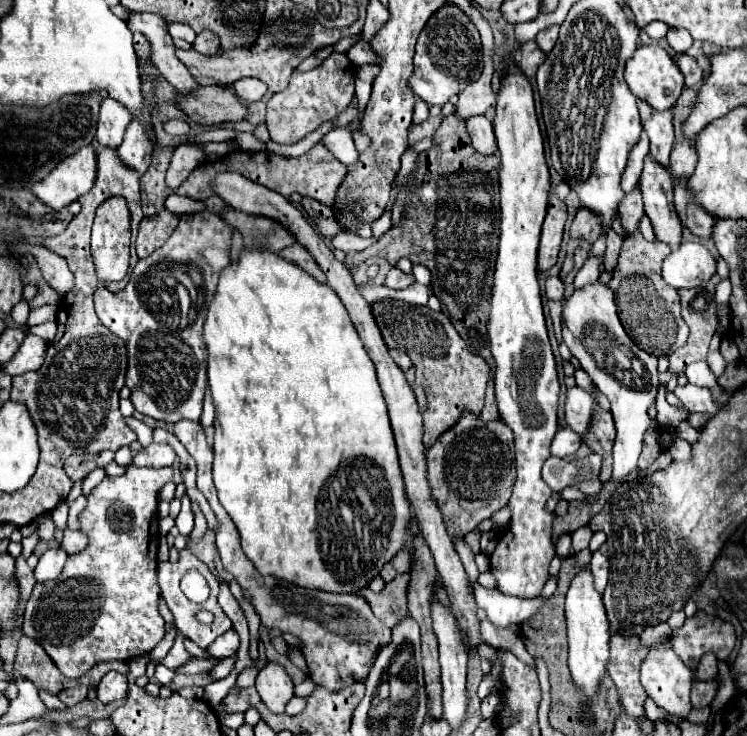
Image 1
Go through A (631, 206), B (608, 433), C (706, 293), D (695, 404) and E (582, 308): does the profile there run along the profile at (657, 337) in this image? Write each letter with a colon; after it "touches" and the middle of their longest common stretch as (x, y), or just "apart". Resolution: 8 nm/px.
A: touches (632, 236)
B: apart
C: touches (684, 321)
D: apart
E: touches (624, 328)

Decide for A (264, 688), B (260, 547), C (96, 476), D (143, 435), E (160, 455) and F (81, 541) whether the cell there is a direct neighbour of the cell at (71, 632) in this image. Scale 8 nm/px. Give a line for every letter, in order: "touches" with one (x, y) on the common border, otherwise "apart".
A: apart
B: apart
C: touches (96, 485)
D: apart
E: touches (150, 467)
F: touches (87, 545)

